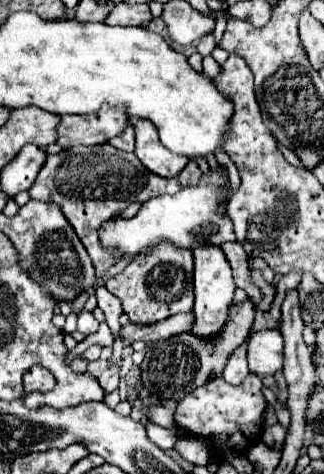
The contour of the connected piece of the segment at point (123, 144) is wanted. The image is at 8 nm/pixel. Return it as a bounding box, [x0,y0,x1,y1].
[111,126,135,152]

